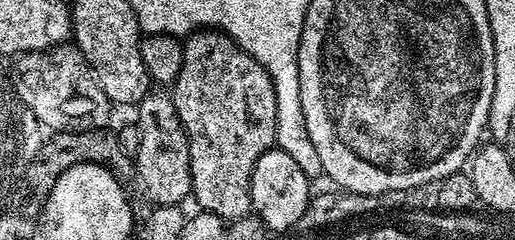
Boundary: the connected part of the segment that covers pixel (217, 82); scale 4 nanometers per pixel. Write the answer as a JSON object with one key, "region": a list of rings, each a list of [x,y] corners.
{"region":[[[212,28],[196,31],[183,41],[183,50],[185,63],[181,63],[181,75],[177,75],[169,96],[189,139],[193,201],[199,204],[200,210],[230,223],[236,217],[246,217],[252,212],[251,176],[257,159],[275,145],[277,95],[265,67],[226,33]]]}

